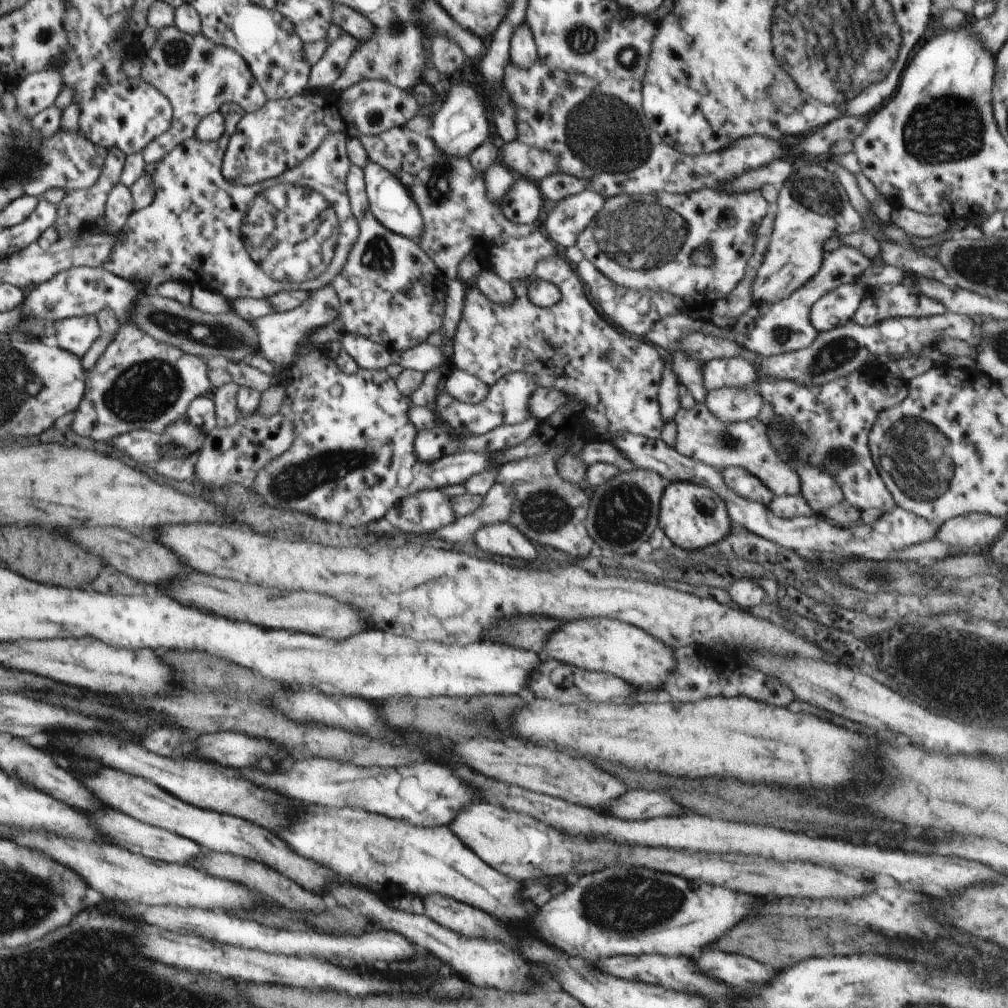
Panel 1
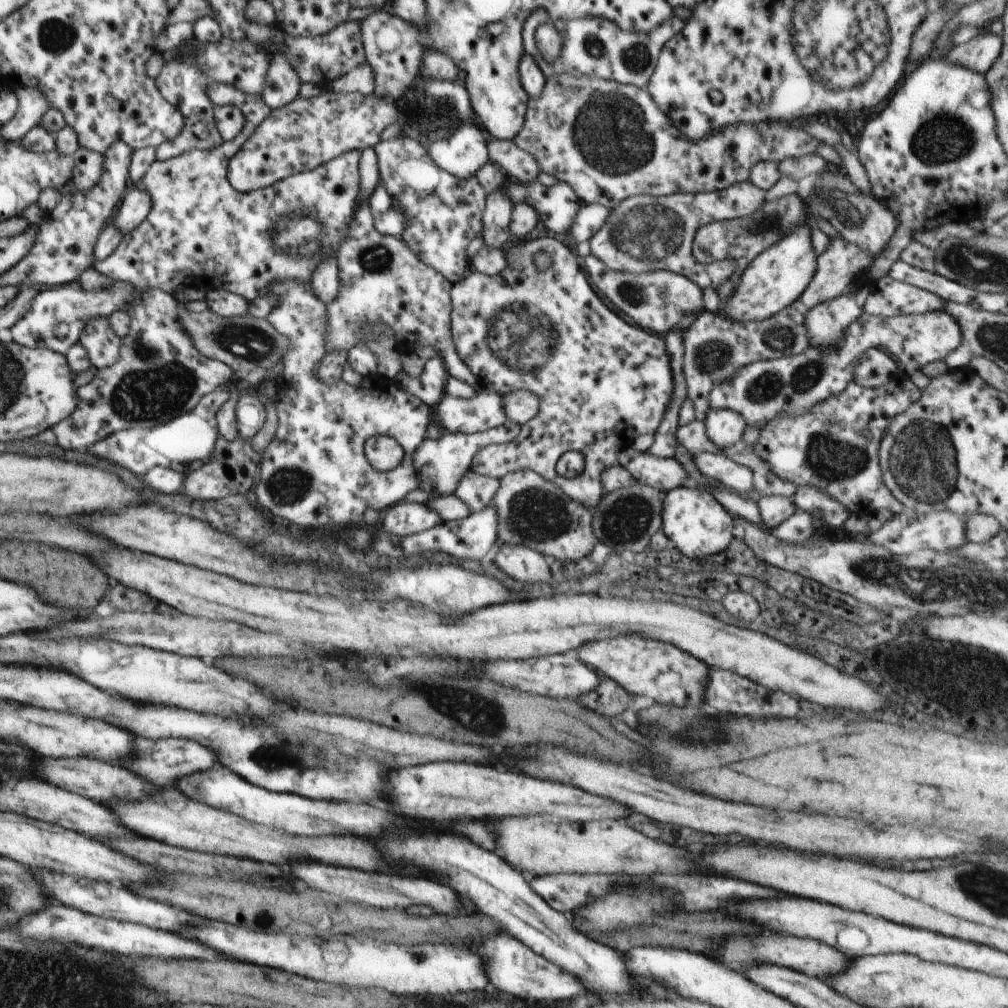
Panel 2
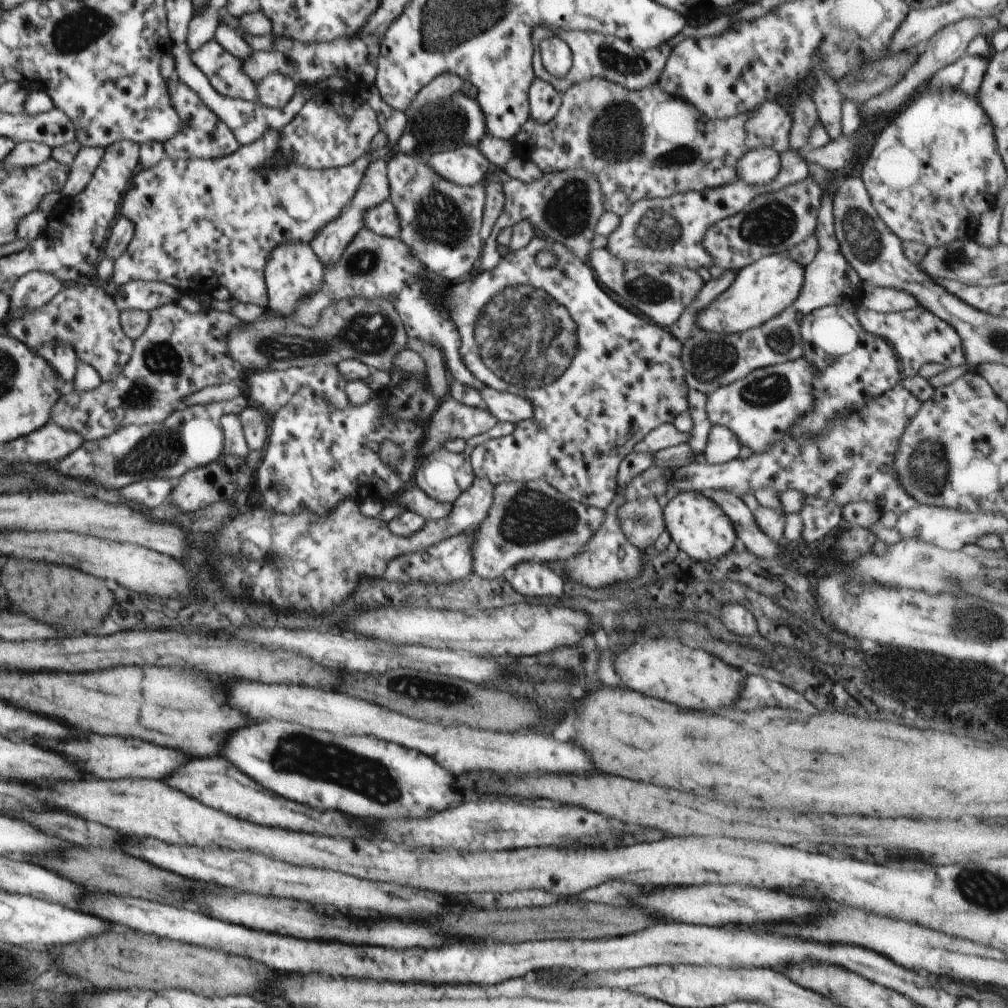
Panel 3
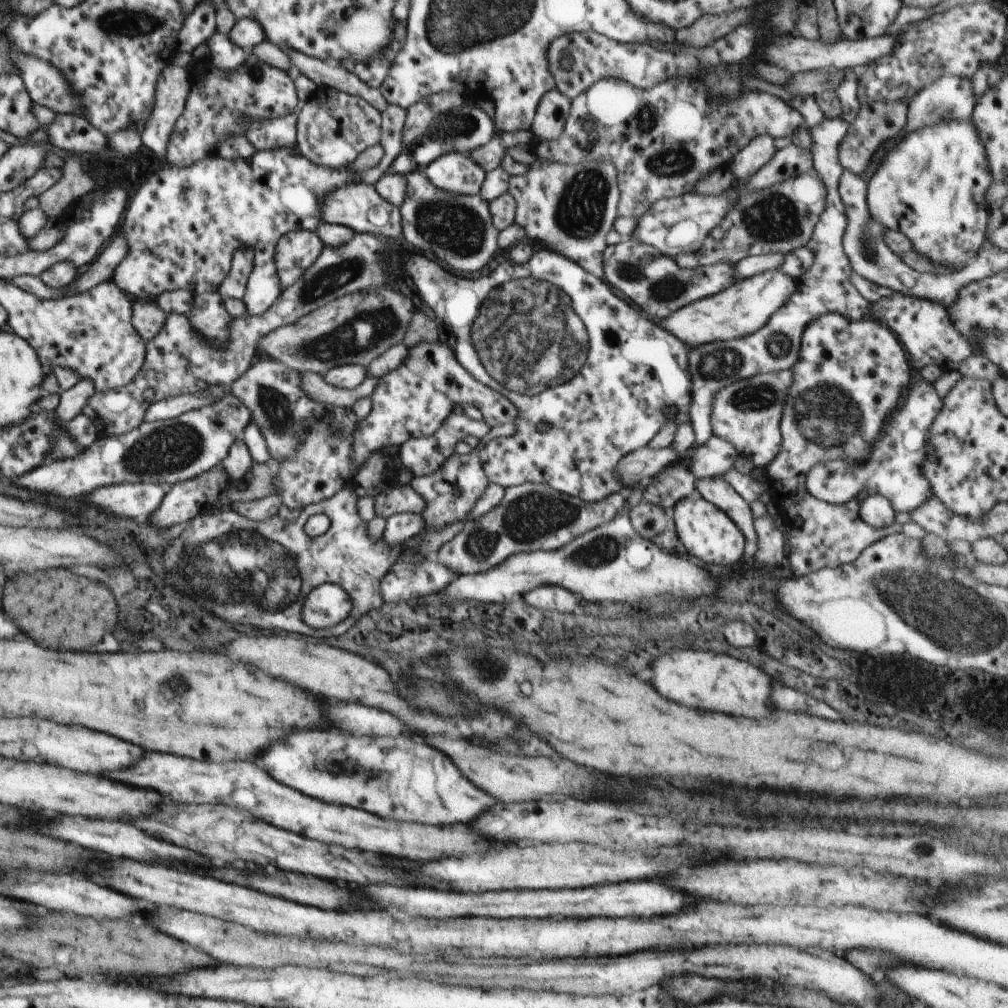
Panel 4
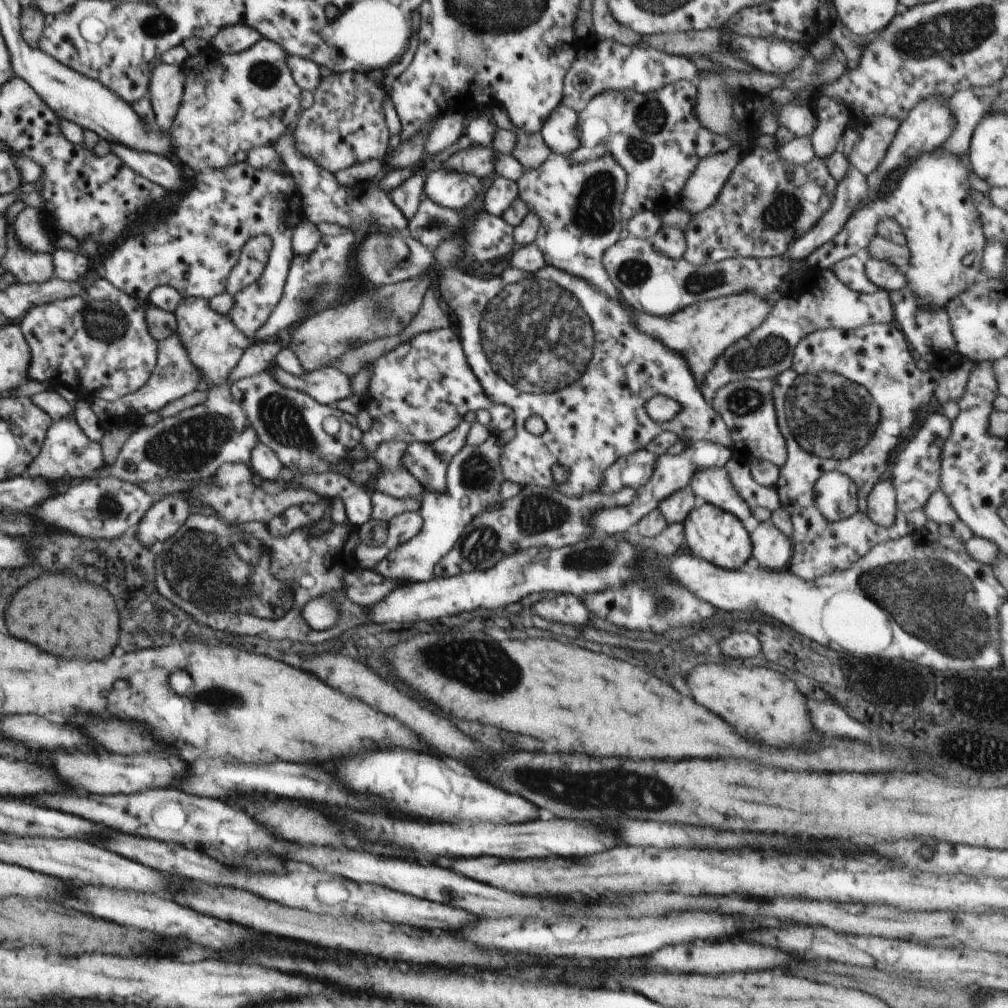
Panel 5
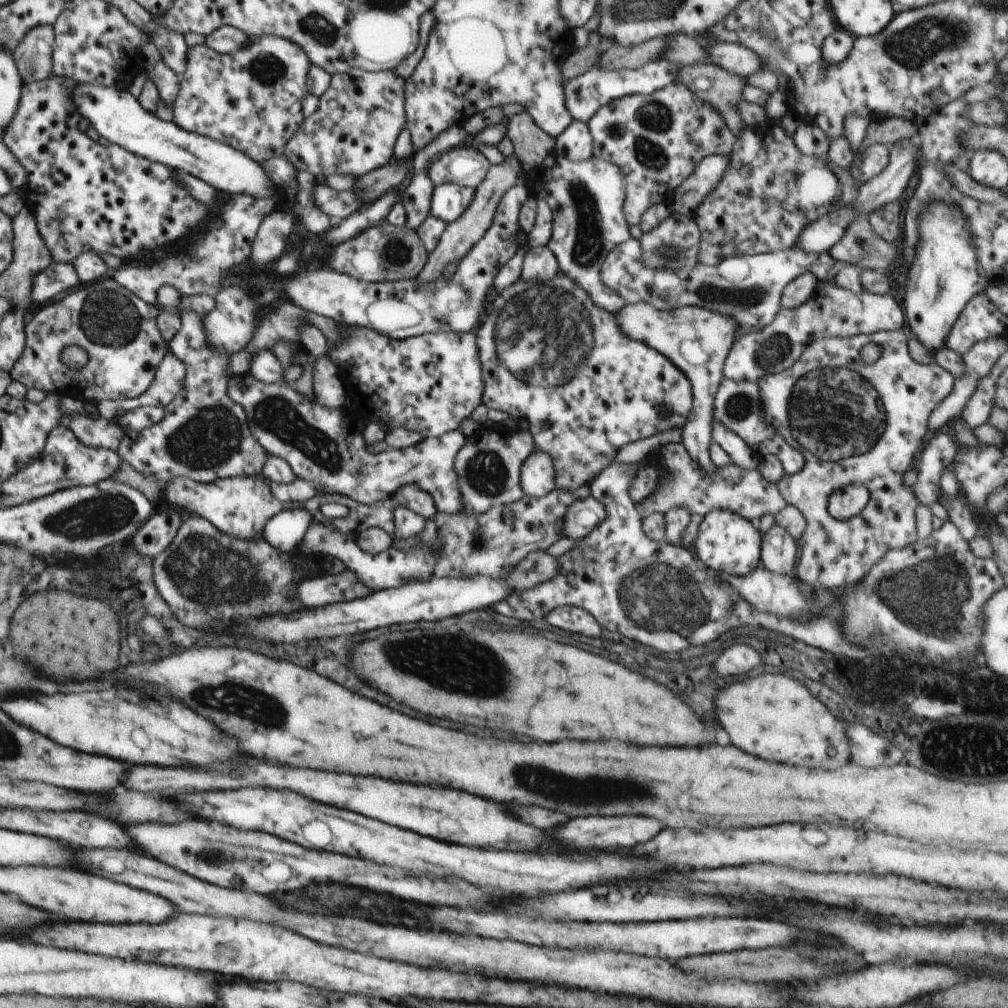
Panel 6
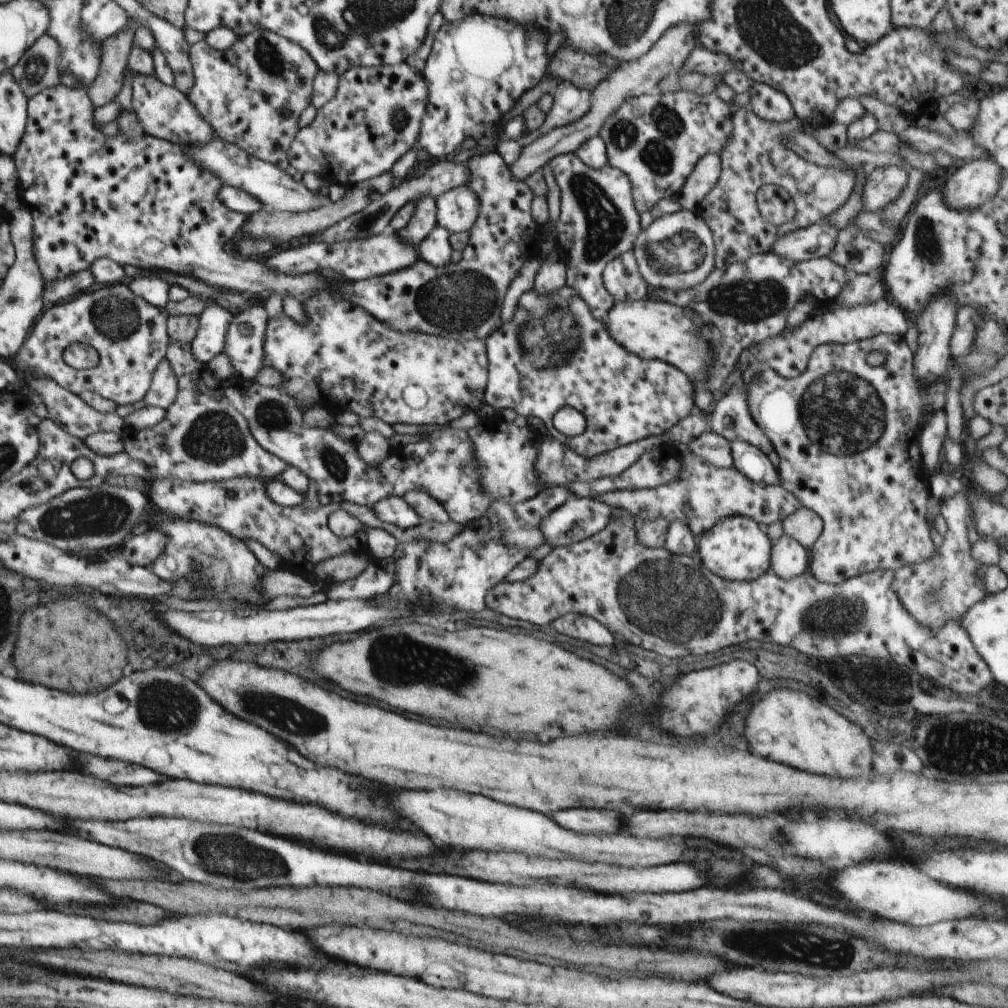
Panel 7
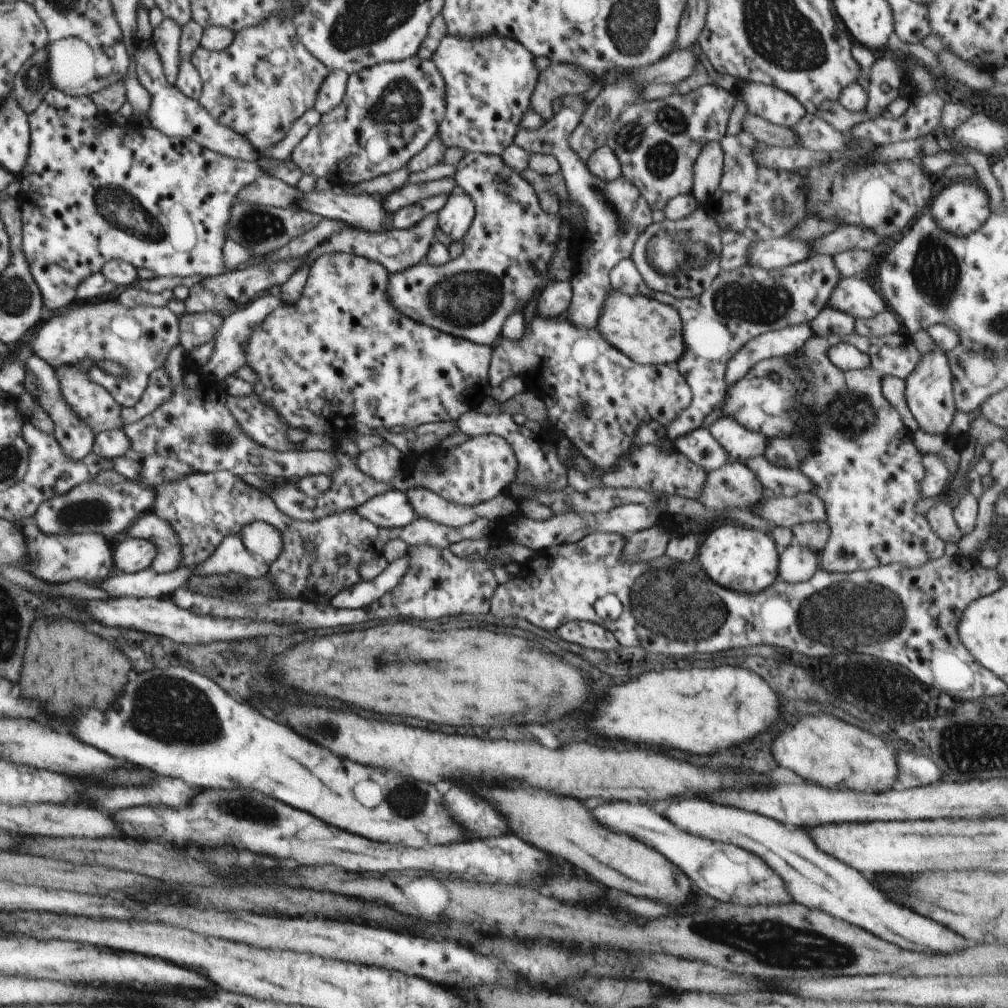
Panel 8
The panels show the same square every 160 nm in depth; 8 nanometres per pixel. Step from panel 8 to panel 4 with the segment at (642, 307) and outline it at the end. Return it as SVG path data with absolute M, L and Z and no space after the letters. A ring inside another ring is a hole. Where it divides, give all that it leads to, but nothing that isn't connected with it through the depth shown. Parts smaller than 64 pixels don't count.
M780 269L766 271L742 279L725 291L694 301L669 317L656 321L662 329L666 329L692 349L714 341L742 338L760 330L774 312L793 295L796 287L796 280ZM722 477L697 479L696 488L701 497L723 510L742 531L745 540L757 542L753 512L749 503Z

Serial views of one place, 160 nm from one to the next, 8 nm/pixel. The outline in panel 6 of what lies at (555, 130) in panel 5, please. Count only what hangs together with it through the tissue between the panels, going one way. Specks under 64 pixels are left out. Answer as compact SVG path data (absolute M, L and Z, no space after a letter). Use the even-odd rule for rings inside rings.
M573 121L556 136L554 155L559 159L566 157L569 160L590 160L593 156L593 142L590 129L585 122Z

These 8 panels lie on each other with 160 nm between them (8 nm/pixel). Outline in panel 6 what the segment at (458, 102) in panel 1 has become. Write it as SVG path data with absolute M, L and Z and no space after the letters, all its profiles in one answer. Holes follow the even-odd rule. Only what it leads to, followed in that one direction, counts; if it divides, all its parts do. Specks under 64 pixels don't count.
M444 183L435 186L431 200L431 214L446 224L454 222L469 207L475 190L470 187Z

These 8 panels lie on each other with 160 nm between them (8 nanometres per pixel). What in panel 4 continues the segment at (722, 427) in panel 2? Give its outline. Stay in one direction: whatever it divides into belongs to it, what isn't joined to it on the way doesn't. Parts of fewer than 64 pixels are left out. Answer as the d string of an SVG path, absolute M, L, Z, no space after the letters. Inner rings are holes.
M712 435L703 445L696 445L689 454L688 464L697 479L722 477L734 466L737 450L727 440Z

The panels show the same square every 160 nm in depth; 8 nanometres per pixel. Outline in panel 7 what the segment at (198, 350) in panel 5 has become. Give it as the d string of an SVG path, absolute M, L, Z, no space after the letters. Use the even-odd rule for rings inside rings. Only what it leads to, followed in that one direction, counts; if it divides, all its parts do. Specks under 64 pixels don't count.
M171 341L167 348L167 361L170 363L170 366L173 368L174 374L177 378L177 395L175 401L172 403L172 406L169 406L166 409L166 416L155 424L147 429L134 430L134 434L128 436L125 439L125 450L124 452L128 453L131 457L134 457L136 460L142 461L143 464L148 466L149 475L146 477L147 481L150 482L154 479L163 479L166 477L176 477L180 481L196 481L196 482L204 482L204 481L227 481L236 477L252 477L258 478L261 480L271 480L278 479L279 476L289 467L287 462L284 462L281 458L278 458L275 454L264 450L262 446L260 446L256 439L252 436L250 429L247 426L247 420L240 414L239 410L236 410L226 398L226 395L223 393L223 388L220 387L220 381L210 372L208 369L208 365L198 362L195 356L192 354L191 345L188 343Z

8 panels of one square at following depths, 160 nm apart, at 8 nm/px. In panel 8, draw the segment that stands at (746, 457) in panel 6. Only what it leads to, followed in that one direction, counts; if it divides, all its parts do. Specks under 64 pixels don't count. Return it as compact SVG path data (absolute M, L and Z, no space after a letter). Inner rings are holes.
M764 456L753 457L746 462L747 467L755 472L756 478L766 491L775 497L791 497L800 493L810 493L813 484L810 478L800 471L777 467Z

